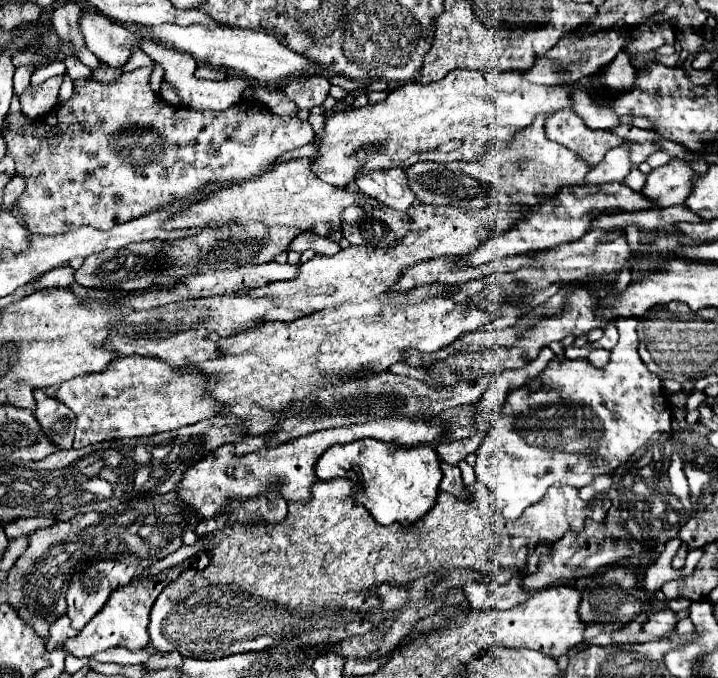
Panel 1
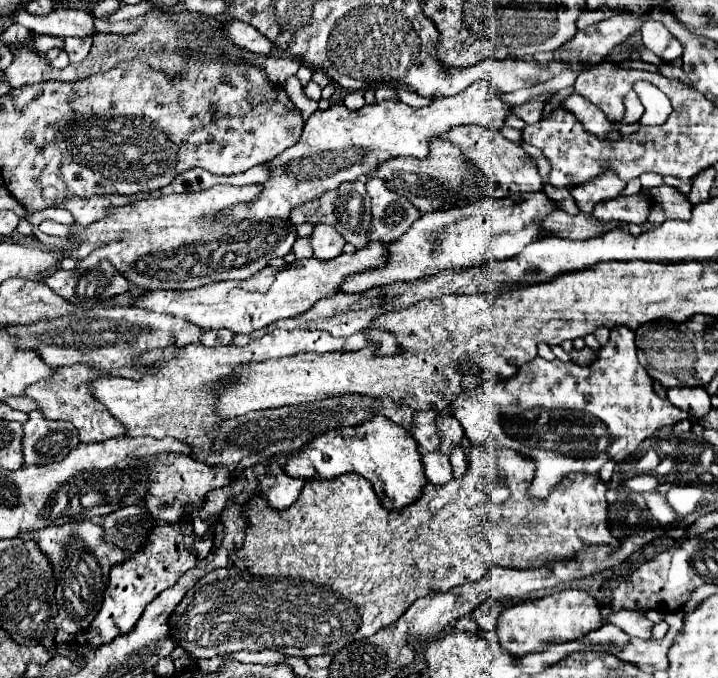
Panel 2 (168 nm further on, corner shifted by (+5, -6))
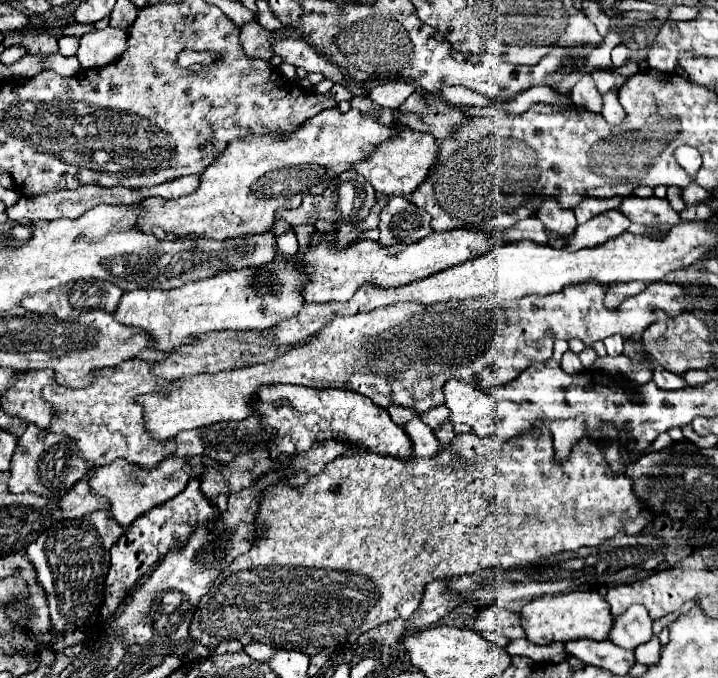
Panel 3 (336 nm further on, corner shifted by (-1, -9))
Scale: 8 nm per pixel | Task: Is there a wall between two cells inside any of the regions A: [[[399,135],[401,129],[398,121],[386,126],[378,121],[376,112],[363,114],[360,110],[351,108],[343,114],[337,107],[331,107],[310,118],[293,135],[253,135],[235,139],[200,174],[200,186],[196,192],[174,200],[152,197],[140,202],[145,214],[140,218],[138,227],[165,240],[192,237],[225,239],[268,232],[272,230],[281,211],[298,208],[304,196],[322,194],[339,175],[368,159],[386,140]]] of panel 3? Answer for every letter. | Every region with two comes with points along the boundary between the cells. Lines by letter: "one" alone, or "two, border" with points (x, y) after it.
A: one

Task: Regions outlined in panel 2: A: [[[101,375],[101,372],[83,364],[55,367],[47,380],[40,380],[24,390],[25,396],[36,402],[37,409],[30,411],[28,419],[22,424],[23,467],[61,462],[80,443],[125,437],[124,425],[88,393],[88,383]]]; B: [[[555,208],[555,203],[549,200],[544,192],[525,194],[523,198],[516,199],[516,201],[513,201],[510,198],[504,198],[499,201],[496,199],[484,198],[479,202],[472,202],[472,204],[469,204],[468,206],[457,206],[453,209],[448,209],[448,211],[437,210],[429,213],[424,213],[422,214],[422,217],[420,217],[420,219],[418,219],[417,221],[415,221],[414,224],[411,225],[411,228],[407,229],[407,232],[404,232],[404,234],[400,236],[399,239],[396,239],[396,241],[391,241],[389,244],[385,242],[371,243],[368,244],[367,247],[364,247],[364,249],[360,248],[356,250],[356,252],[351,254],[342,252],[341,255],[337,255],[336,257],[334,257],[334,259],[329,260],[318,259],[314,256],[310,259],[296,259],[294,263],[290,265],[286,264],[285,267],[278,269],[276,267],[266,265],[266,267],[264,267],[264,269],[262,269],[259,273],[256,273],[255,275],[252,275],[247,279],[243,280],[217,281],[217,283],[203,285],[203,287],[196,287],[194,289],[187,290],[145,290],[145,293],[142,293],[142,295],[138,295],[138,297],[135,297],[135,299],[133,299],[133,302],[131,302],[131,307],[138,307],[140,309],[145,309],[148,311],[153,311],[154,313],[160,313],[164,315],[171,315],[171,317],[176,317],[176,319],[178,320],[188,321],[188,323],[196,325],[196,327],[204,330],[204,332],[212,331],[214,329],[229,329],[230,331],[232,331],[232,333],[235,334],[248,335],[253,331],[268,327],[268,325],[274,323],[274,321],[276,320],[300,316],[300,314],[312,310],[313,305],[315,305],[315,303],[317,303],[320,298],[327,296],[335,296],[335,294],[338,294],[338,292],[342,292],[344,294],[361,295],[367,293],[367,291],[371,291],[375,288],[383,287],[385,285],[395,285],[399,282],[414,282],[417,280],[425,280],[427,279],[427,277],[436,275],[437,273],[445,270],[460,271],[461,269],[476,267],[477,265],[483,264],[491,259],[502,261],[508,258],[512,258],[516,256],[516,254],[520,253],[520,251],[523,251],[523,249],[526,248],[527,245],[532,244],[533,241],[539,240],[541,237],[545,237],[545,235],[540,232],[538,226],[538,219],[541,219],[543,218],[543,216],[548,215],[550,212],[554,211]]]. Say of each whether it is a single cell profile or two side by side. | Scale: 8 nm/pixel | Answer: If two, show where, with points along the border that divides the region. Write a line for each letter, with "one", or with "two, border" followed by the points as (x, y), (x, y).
A: two, border (38, 408), (46, 418), (68, 421), (76, 429), (80, 442)
B: two, border (388, 244), (387, 259), (381, 267), (349, 275), (339, 285), (339, 291)

